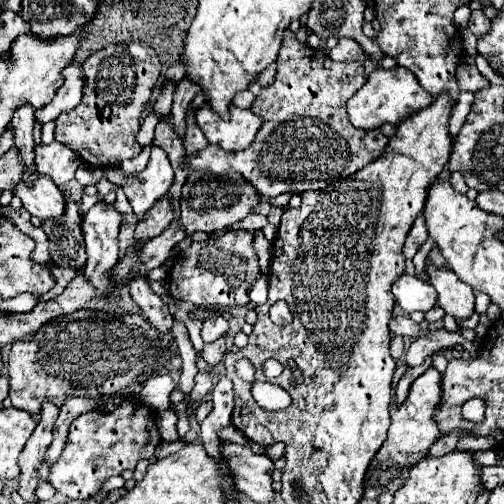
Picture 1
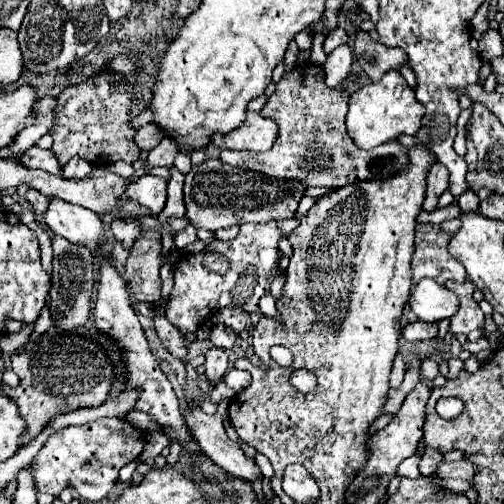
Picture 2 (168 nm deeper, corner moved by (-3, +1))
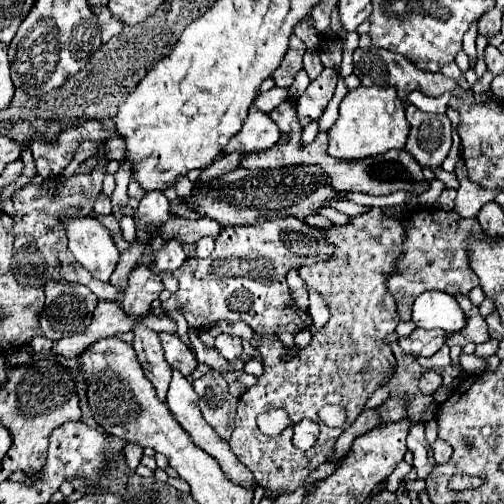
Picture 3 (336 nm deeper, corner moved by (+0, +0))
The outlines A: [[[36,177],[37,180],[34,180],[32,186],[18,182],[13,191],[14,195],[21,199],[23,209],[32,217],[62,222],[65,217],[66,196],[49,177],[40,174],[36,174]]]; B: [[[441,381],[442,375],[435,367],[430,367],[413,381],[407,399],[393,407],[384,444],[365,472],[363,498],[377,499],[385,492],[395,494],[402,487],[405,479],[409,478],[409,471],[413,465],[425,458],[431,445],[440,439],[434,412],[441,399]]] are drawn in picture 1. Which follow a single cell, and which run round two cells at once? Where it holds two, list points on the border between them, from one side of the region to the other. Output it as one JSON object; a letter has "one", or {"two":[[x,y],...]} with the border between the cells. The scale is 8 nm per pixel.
{"A":"one","B":"one"}

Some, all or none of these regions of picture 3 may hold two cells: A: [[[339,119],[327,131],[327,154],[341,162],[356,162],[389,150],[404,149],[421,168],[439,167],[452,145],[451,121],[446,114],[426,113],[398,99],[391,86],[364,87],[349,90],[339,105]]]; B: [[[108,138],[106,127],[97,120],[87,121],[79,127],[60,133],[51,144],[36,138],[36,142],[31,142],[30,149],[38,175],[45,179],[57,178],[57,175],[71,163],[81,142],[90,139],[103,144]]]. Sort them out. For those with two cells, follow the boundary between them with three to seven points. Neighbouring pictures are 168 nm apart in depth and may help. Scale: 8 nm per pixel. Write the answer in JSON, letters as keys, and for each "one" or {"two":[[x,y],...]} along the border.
{"A":{"two":[[407,105],[404,108],[404,113],[409,131],[403,145],[404,148]]},"B":"one"}

